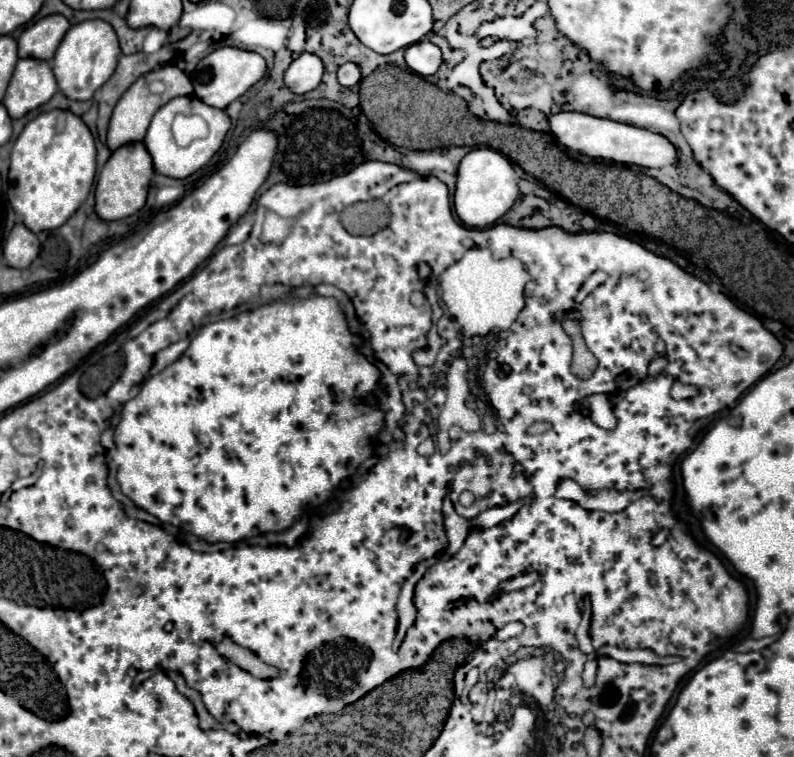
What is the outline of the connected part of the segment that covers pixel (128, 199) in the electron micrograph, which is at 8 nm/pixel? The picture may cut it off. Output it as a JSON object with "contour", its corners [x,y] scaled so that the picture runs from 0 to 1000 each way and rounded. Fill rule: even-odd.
{"contour":[[[178,188],[157,190],[155,196],[145,198],[135,217],[130,219],[122,246],[120,246],[120,280],[127,291],[155,291],[183,272],[188,240],[193,232],[193,214],[185,196]]]}

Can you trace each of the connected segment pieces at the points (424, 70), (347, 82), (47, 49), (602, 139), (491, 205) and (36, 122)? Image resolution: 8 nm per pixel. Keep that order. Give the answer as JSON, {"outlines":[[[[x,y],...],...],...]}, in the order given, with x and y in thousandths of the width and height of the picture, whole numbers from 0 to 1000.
{"outlines":[[[[535,48],[528,58],[518,58],[510,66],[510,82],[518,95],[528,100],[545,100],[555,87],[555,66]]],[[[432,85],[424,95],[424,106],[429,114],[435,116],[442,116],[447,111],[452,111],[455,106],[455,95],[452,95],[452,87],[450,85]]],[[[64,18],[42,34],[31,37],[24,55],[24,77],[47,77],[64,79],[82,42],[87,40],[87,29],[77,18]]],[[[727,148],[691,151],[689,161],[691,161],[691,174],[704,193],[747,211],[802,217],[815,222],[843,222],[853,211],[853,201],[848,190],[838,180],[817,174],[812,169],[802,169],[802,166],[792,166],[792,164],[782,164],[775,159],[752,156],[742,151],[727,151]]],[[[598,196],[588,201],[576,225],[576,248],[571,259],[573,280],[588,301],[616,301],[621,299],[651,264],[654,232],[646,225],[646,217],[628,201],[618,196]]],[[[64,145],[42,156],[14,198],[9,264],[39,306],[79,299],[107,267],[120,238],[120,185],[105,159],[87,145]]]]}

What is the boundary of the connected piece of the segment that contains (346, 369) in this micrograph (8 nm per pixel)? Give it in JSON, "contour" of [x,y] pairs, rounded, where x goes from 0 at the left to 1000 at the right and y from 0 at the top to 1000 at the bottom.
{"contour":[[[364,391],[364,394],[359,394],[359,396],[351,396],[351,399],[344,399],[344,402],[334,402],[334,404],[324,407],[324,410],[319,410],[319,412],[306,412],[304,417],[298,417],[298,420],[293,420],[293,423],[278,423],[278,425],[268,425],[268,428],[256,431],[256,433],[251,436],[251,441],[243,446],[243,452],[241,452],[241,457],[236,460],[236,465],[233,465],[223,478],[218,478],[215,483],[210,483],[203,494],[188,499],[188,502],[183,505],[183,510],[178,513],[178,518],[175,518],[168,528],[162,528],[162,531],[155,536],[152,557],[145,563],[145,587],[147,587],[147,605],[150,605],[150,626],[147,626],[147,634],[150,634],[150,639],[152,639],[152,647],[155,647],[173,668],[178,668],[178,671],[185,674],[188,679],[198,682],[205,692],[218,692],[218,695],[225,695],[225,697],[230,697],[230,700],[238,700],[238,703],[243,703],[246,708],[258,711],[261,716],[276,716],[276,713],[283,713],[283,716],[301,716],[301,713],[316,711],[316,708],[321,708],[321,705],[351,703],[351,700],[364,697],[364,695],[369,692],[369,687],[377,684],[377,682],[382,679],[382,674],[387,674],[387,671],[392,671],[392,668],[407,666],[407,663],[417,655],[419,645],[427,642],[427,639],[432,639],[432,637],[437,634],[437,626],[442,626],[457,608],[462,608],[462,605],[472,597],[472,587],[470,587],[470,584],[472,584],[475,571],[482,565],[482,544],[475,539],[475,534],[470,536],[472,523],[467,523],[467,520],[472,520],[472,505],[477,505],[477,489],[475,489],[457,468],[450,465],[450,457],[452,457],[452,446],[437,436],[437,428],[435,428],[435,423],[432,423],[432,412],[427,410],[424,399],[422,399],[419,394],[402,394],[402,391],[392,391],[392,394],[387,394],[387,396]]]}

